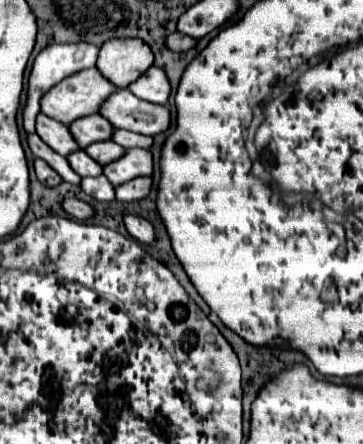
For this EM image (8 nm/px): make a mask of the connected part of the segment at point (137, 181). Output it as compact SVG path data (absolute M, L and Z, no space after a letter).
M148 176L134 178L122 186L116 186L116 198L122 202L136 202L136 200L142 200L144 196L148 196L150 188L152 188L152 178L148 178Z

